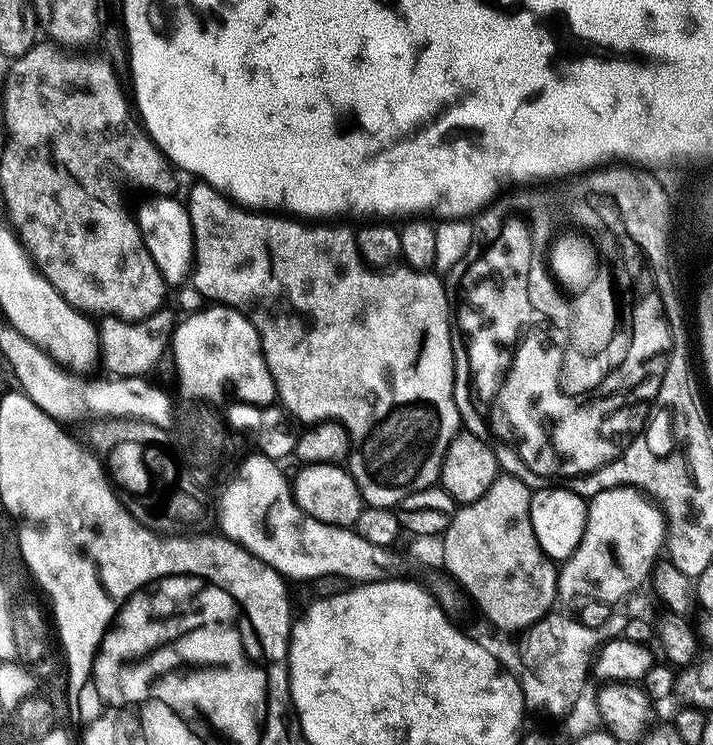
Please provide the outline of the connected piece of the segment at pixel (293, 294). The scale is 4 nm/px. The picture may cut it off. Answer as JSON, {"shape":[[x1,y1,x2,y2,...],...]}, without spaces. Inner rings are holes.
{"shape":[[203,182,193,184,196,185,189,190,188,200,186,199,196,243,194,267,190,277,191,287,200,291,205,301,237,308,256,327,256,333,266,358,266,366,276,383,279,403,287,406,286,404,292,400,292,408,296,412,338,414,338,419,348,431,348,437,352,443,352,449,348,451,346,467,356,479,360,497,364,499,365,505,373,508,395,509,401,498,417,483,415,480,423,472,423,483,428,486,435,485,440,479,440,467,444,461,446,446,462,428,457,406,456,352,452,349,454,312,450,307,450,297,445,281,435,271,416,271,415,268,409,266,396,266,384,271,373,270,361,260,360,253,356,251,356,237,353,229,313,226,311,223,301,222,296,218,261,214,259,211,240,207,218,189,211,188,209,184]]}

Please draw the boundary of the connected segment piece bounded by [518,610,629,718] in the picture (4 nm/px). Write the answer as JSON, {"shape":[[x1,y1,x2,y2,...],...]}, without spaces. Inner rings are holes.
{"shape":[[614,610,606,622,597,628,587,627,579,619,551,612,538,623,524,630,519,637,518,660,523,670,518,679,523,690,524,707,529,712,542,712,563,717,577,696,585,689,586,672,596,647,607,640,619,639,629,617,622,610]]}

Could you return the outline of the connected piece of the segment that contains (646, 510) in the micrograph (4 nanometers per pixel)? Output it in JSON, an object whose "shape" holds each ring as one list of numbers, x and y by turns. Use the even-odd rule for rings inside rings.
{"shape":[[635,488,602,490,597,496,591,497,587,501,587,506,588,513,582,530,581,541,578,542,574,554,570,554,559,565,556,573,556,595,561,601,587,602,597,600,614,606,637,591,643,580,645,583,652,565,657,561,665,547,666,528,662,523,661,513]]}

